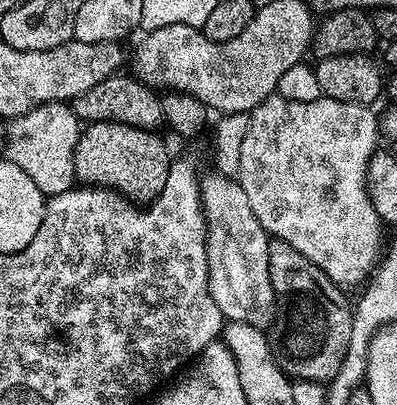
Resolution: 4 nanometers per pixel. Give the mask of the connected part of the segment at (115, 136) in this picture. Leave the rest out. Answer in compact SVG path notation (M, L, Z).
M94 122L80 131L76 145L74 166L77 179L89 186L102 186L119 190L127 198L146 204L166 188L166 176L174 161L168 155L168 146L154 130L130 128L126 124Z

